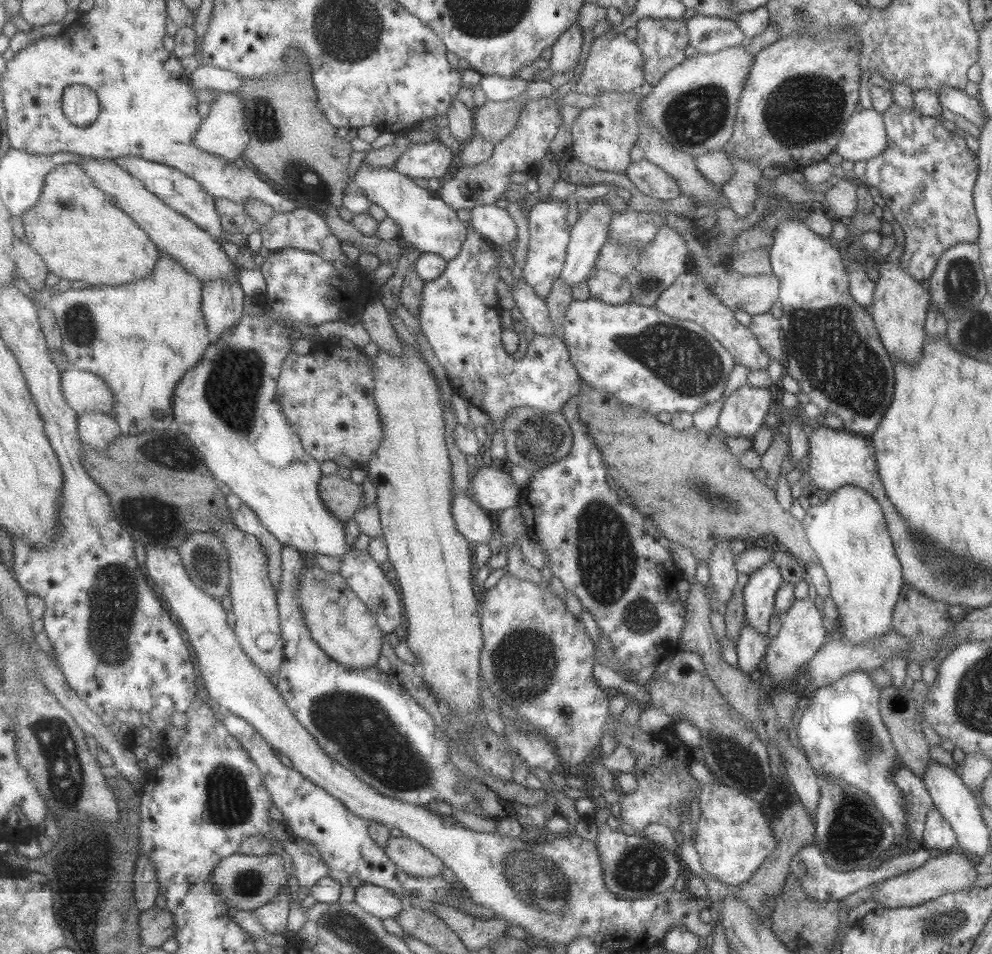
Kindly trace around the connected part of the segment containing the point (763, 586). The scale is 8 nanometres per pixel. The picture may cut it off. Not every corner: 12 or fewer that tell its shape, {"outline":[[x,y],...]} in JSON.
{"outline":[[772,558],[742,590],[745,623],[768,636],[783,583]]}

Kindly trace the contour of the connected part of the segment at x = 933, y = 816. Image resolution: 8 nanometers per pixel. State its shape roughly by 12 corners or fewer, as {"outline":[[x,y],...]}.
{"outline":[[936,807],[928,810],[924,846],[957,849],[957,834]]}

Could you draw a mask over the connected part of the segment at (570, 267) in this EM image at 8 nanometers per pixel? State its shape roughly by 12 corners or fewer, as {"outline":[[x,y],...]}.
{"outline":[[598,198],[573,227],[561,276],[573,288],[593,275],[615,212]]}

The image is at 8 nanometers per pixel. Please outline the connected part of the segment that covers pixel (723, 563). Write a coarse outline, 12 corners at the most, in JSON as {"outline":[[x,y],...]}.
{"outline":[[730,540],[718,542],[708,563],[722,607],[732,598],[739,573]]}

